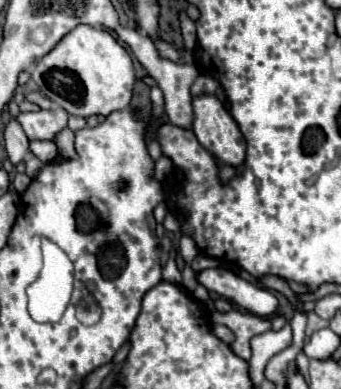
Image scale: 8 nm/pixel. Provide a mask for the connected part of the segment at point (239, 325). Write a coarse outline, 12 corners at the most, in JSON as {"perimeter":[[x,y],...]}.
{"perimeter":[[218,312],[218,324],[234,332],[231,348],[251,358],[250,338],[270,330],[270,322],[248,312]]}

